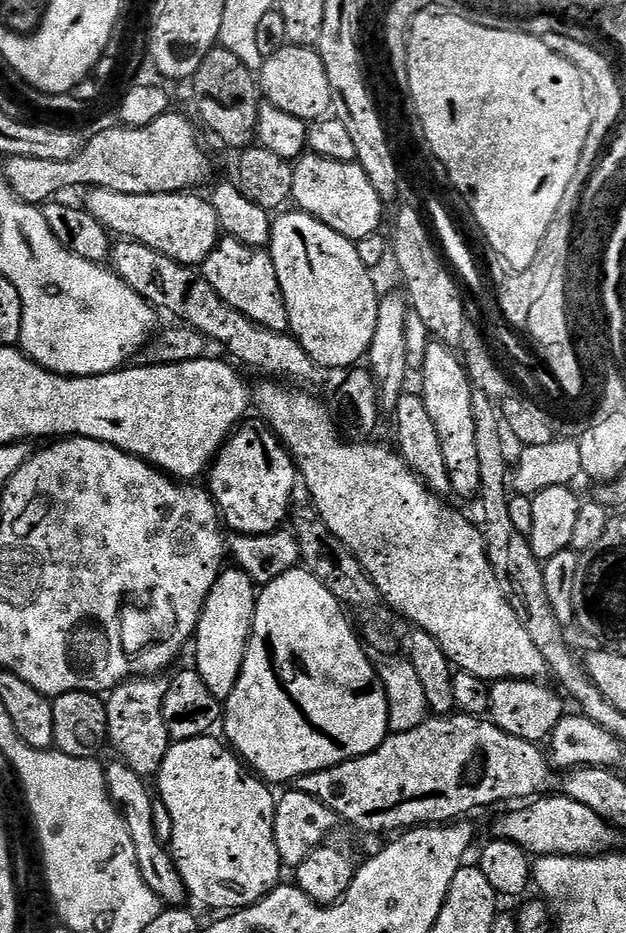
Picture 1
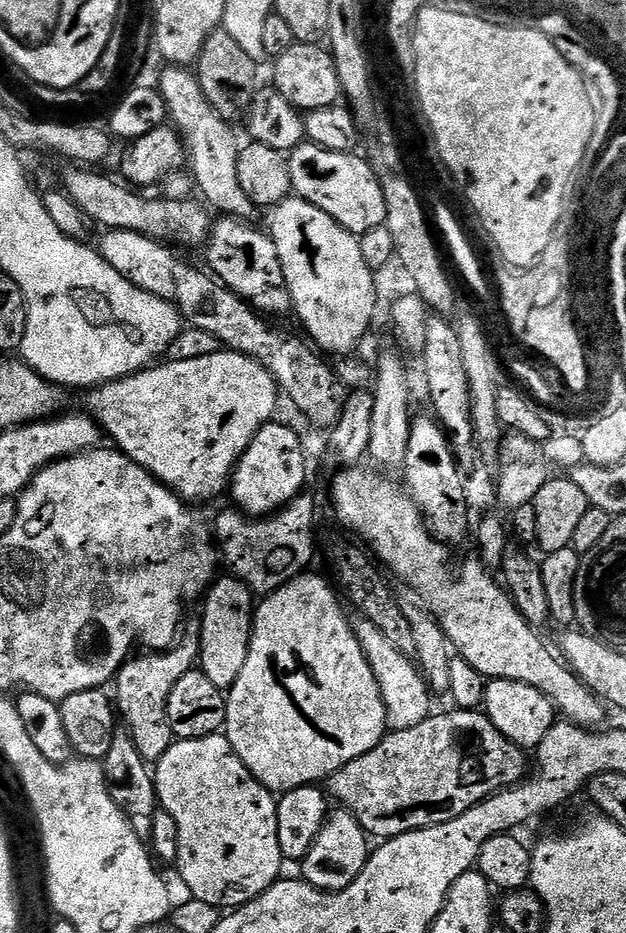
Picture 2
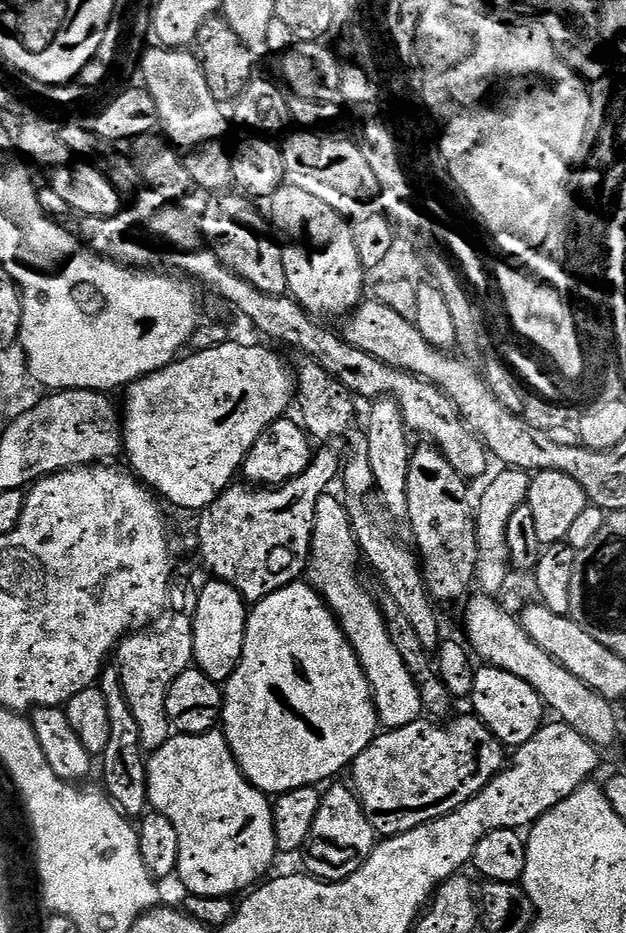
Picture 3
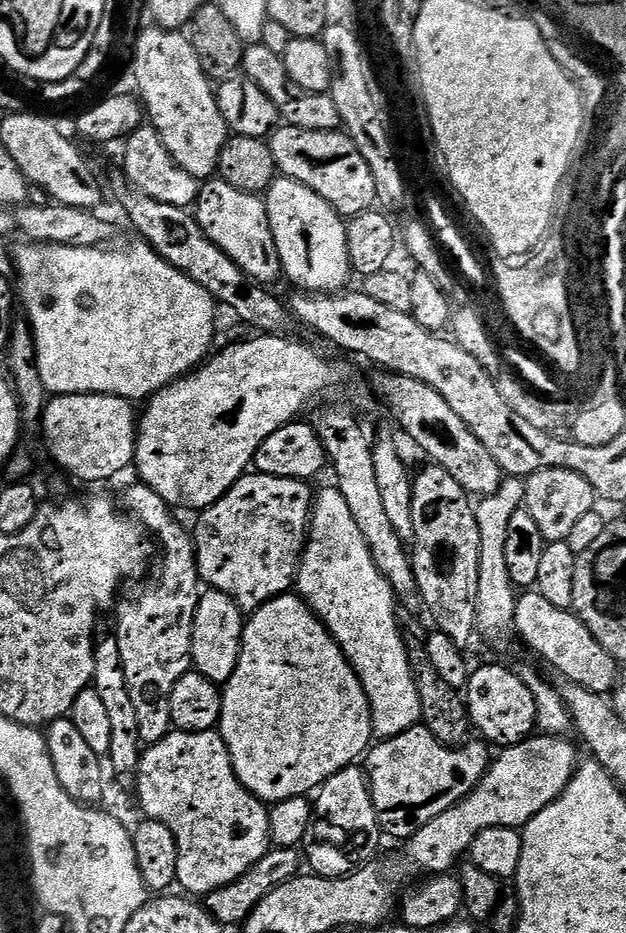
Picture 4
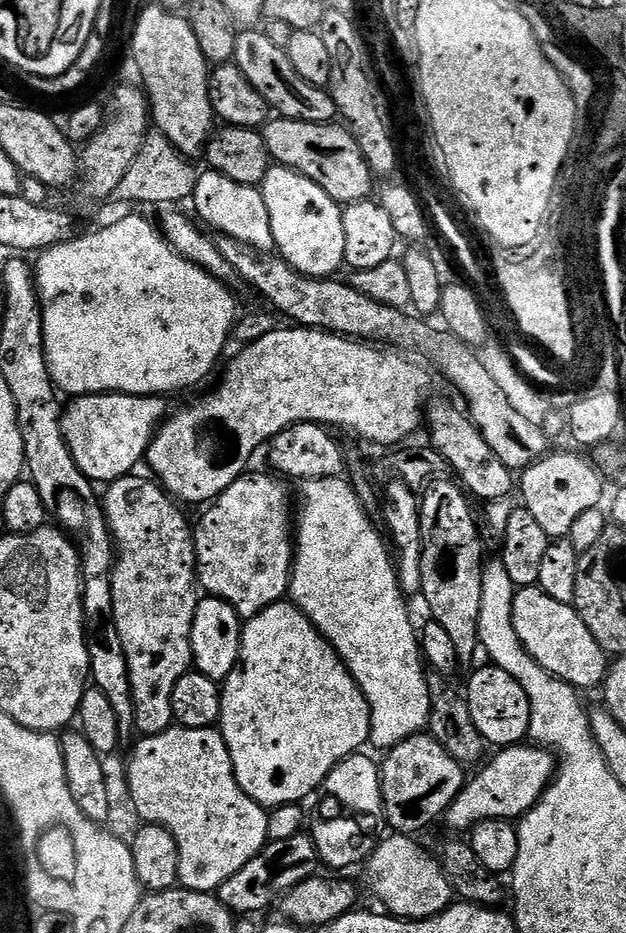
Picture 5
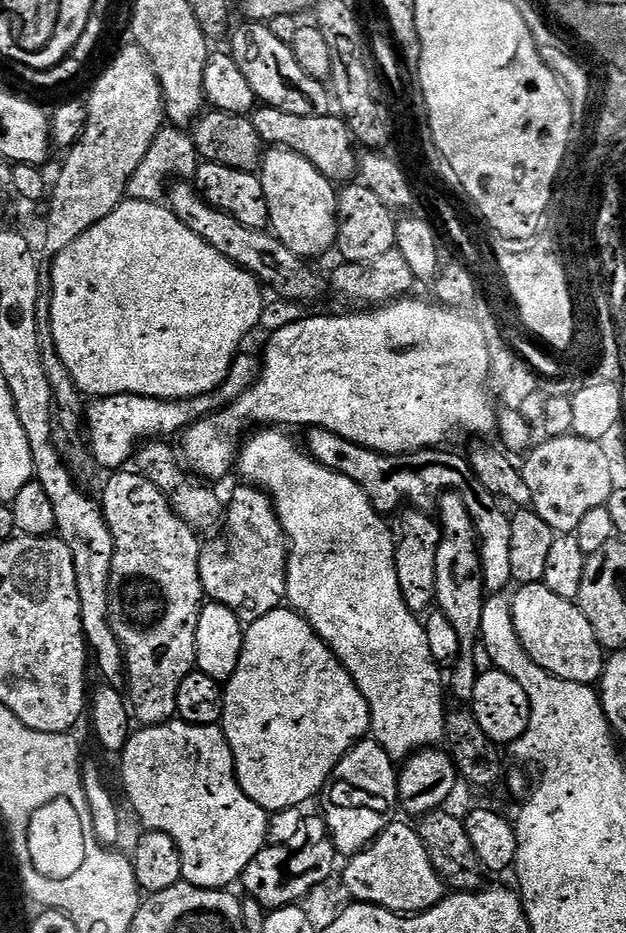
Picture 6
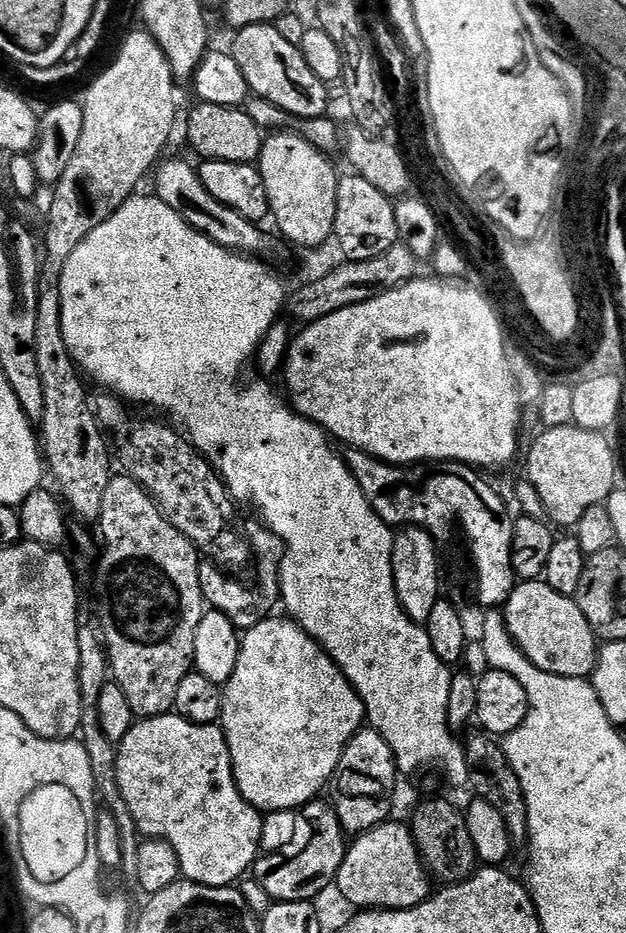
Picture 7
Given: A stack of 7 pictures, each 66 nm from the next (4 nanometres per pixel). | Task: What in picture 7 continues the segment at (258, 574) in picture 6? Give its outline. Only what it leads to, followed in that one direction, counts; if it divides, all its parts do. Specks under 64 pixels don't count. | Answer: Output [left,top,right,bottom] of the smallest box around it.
[200,522,284,630]

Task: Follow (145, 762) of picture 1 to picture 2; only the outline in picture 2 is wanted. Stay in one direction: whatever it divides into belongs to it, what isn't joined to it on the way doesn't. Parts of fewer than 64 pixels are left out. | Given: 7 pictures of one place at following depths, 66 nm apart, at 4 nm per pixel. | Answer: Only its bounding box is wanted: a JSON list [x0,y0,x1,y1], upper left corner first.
[114,643,198,762]

